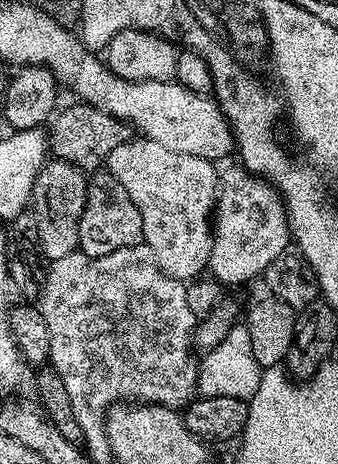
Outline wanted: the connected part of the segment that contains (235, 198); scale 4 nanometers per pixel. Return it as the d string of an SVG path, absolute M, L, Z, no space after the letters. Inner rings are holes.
M243 164L222 169L222 184L214 210L212 254L208 260L211 276L221 286L244 285L259 278L274 259L289 248L288 214L279 193L267 181L251 174Z

